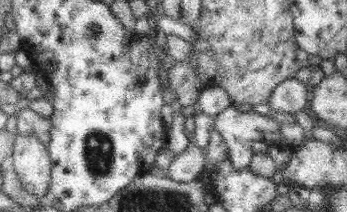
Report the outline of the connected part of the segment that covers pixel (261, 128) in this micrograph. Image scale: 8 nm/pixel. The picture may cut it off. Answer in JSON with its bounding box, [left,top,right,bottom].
[212,107,305,169]

